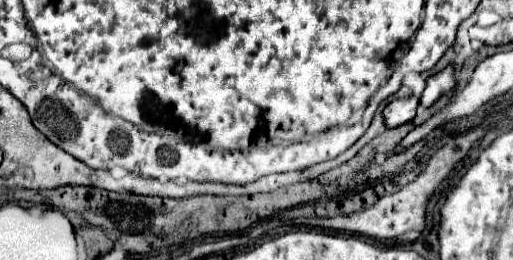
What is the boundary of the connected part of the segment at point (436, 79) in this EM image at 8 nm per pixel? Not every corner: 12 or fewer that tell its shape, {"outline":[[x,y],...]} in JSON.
{"outline":[[455,67],[427,79],[419,103],[433,105],[455,87]]}

